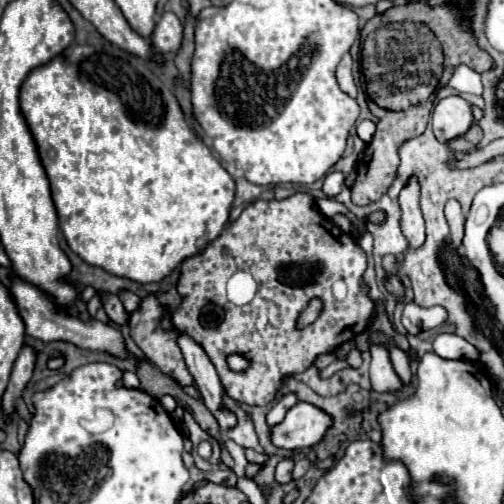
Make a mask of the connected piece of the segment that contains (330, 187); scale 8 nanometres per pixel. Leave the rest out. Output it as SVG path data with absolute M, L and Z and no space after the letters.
M332 171L332 173L328 173L328 175L324 177L324 187L322 187L322 191L324 191L326 197L336 197L336 195L340 193L342 185L344 185L344 175L338 173L338 171Z

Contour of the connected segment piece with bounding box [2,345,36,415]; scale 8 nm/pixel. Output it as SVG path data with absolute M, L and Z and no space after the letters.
M24 345L22 351L18 353L16 361L14 361L14 369L12 369L12 377L8 383L8 389L2 397L2 409L6 415L14 413L14 401L16 397L22 395L26 383L32 379L34 373L34 365L36 365L36 349L30 345Z

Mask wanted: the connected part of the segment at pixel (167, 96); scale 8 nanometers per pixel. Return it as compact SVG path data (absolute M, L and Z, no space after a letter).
M104 43L104 45L72 45L64 49L58 57L54 57L50 63L36 67L26 81L22 83L20 93L20 107L22 113L28 119L28 127L36 139L36 145L40 149L40 157L46 169L46 175L50 179L54 205L58 209L58 223L60 229L68 241L68 247L80 255L86 263L106 269L108 273L128 277L138 283L152 283L162 281L168 277L184 259L194 257L206 249L210 241L214 241L230 223L230 209L236 193L236 183L232 175L222 167L218 157L210 151L208 145L194 133L194 129L188 125L178 99L174 97L172 89L158 77L158 73L148 67L148 63L116 45Z

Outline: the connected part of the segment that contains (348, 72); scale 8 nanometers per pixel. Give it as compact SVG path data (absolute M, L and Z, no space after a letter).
M346 53L342 57L342 61L338 63L338 71L336 71L336 79L338 79L338 85L344 93L348 93L350 97L356 98L358 94L358 88L352 76L353 58L350 57L350 53Z

